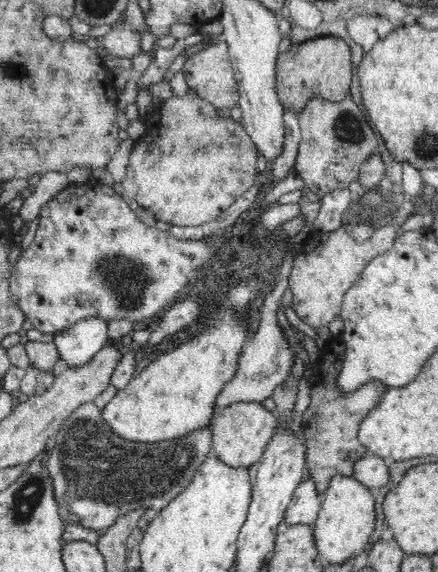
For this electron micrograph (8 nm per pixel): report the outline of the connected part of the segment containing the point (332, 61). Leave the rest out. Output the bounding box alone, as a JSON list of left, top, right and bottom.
[276,37,352,112]

